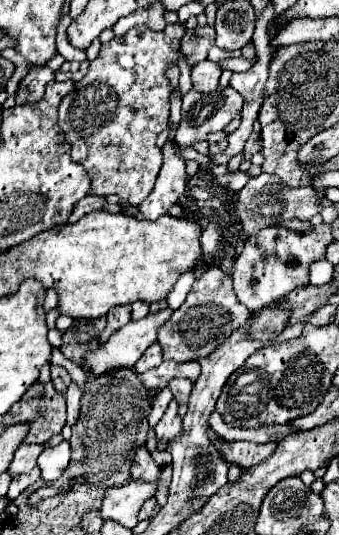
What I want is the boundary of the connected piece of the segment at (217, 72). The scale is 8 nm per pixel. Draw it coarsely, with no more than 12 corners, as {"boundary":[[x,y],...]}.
{"boundary":[[211,60],[193,66],[193,90],[213,92],[219,86],[221,66]]}

